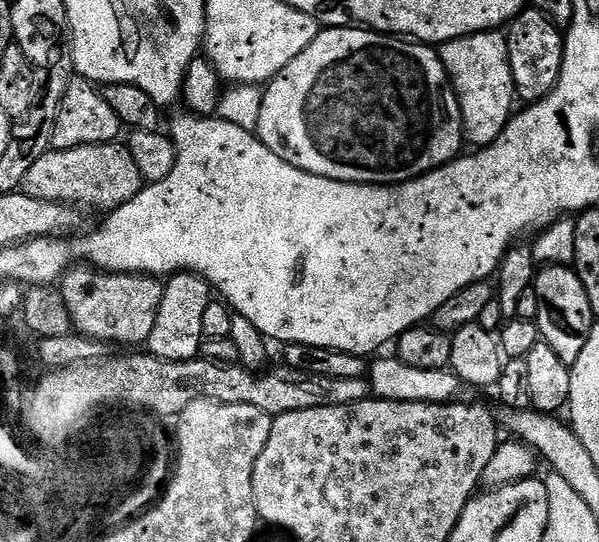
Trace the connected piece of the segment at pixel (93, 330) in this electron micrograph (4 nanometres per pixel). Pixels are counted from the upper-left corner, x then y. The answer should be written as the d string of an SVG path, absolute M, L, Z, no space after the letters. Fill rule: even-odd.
M86 264L80 267L80 270L68 269L61 279L61 293L65 308L69 308L72 327L78 333L98 342L116 342L119 346L131 346L127 348L142 347L157 321L157 308L161 308L164 283L150 274L108 274Z

